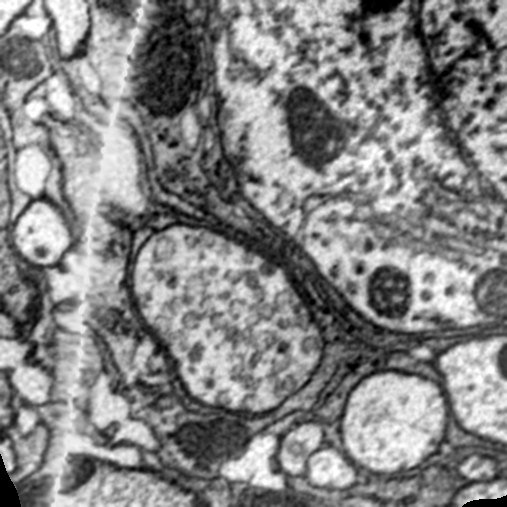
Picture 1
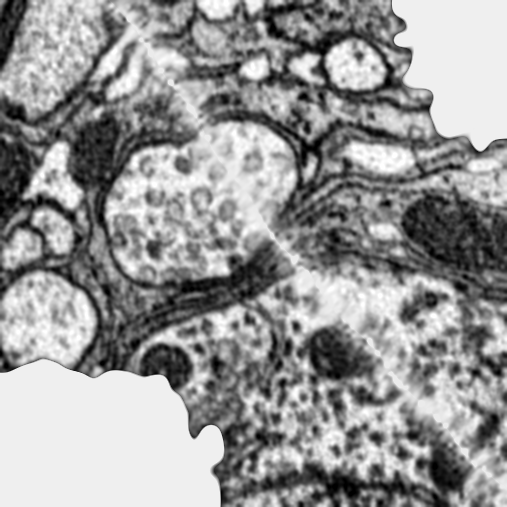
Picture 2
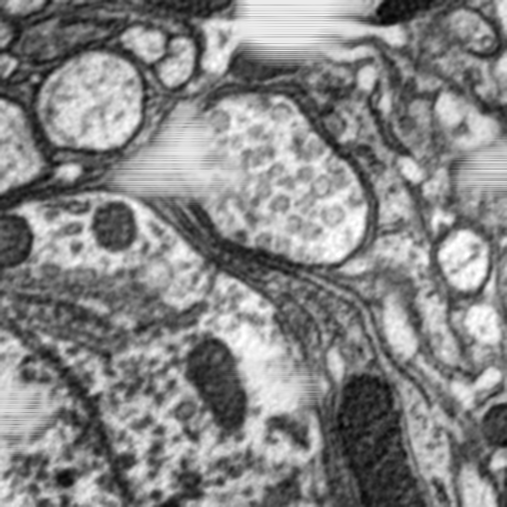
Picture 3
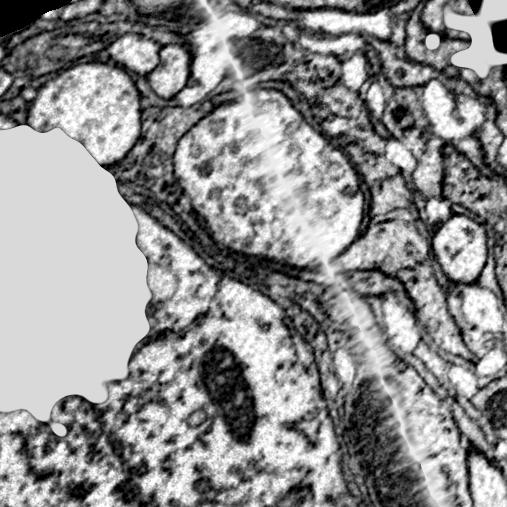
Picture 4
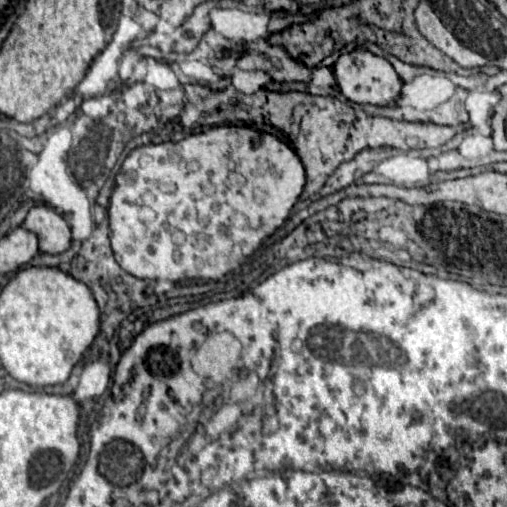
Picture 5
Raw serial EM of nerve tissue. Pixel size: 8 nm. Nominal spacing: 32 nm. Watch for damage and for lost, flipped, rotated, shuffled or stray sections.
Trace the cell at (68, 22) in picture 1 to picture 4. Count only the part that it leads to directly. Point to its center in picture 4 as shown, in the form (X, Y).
(489, 489)

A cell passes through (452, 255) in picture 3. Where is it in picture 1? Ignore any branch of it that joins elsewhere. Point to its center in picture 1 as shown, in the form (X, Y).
(41, 235)

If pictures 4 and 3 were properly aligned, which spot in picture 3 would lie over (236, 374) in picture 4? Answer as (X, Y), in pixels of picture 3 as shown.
(228, 368)

